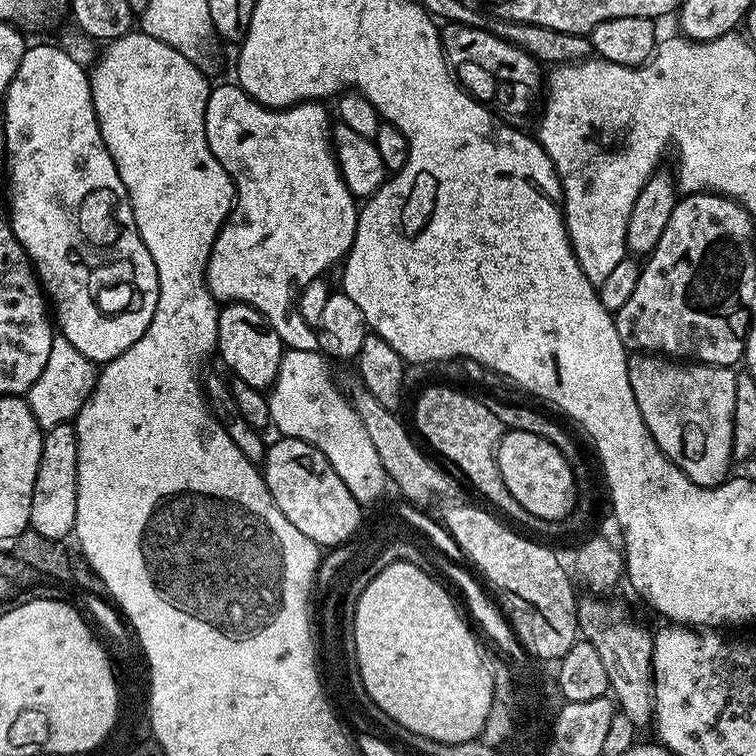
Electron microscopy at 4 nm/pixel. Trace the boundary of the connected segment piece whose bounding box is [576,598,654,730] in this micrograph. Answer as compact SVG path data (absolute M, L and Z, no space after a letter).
M584 598L579 601L576 617L580 623L579 631L583 639L589 640L598 650L598 655L602 658L602 663L606 669L606 678L611 695L618 705L619 711L630 718L637 730L644 730L644 727L651 725L654 720L654 673L652 670L652 638L653 633L647 632L640 624L635 624L628 617L628 612L620 604L608 600L612 598Z

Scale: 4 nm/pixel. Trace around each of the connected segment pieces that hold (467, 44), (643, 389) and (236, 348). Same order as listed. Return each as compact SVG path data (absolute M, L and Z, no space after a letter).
M445 23L440 28L440 41L444 58L464 91L491 108L501 120L520 126L532 111L537 111L542 96L542 68L530 54L486 30L465 24Z
M632 354L628 357L628 377L638 410L642 410L642 418L660 449L698 486L716 488L729 479L734 467L732 419L737 373L732 368L719 368L713 364L677 362L660 354Z
M224 304L218 317L216 352L235 379L261 390L271 389L278 378L278 366L285 351L274 326L258 310L245 304Z

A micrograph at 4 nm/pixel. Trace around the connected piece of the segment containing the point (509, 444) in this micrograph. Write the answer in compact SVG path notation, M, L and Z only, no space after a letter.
M526 430L505 431L500 438L500 443L496 446L496 461L498 470L502 474L502 482L506 482L506 490L510 490L510 494L514 494L514 498L518 498L521 506L530 514L534 514L537 520L566 519L576 507L578 489L572 468L566 462L566 458L562 458L562 454L546 438L538 434L530 434Z

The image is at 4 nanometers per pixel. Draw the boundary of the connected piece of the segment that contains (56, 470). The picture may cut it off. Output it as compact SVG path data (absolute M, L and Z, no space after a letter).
M71 423L54 426L43 433L42 454L38 462L38 474L34 478L34 494L30 498L31 531L42 534L42 538L54 538L63 541L64 536L71 537L76 527L76 511L78 510L78 438L75 427Z

